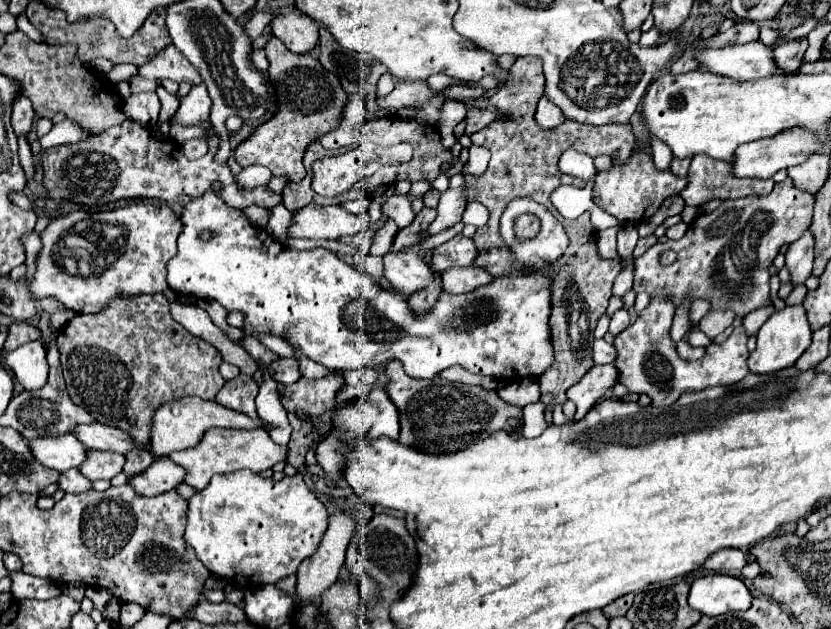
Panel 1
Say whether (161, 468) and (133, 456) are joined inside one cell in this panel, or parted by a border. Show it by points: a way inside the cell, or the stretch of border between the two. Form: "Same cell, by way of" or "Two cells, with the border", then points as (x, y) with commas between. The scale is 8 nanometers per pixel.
Two cells, with the border (129, 480), (133, 476), (139, 474), (139, 472), (145, 471), (145, 468), (148, 468), (149, 464), (153, 463), (153, 460)

